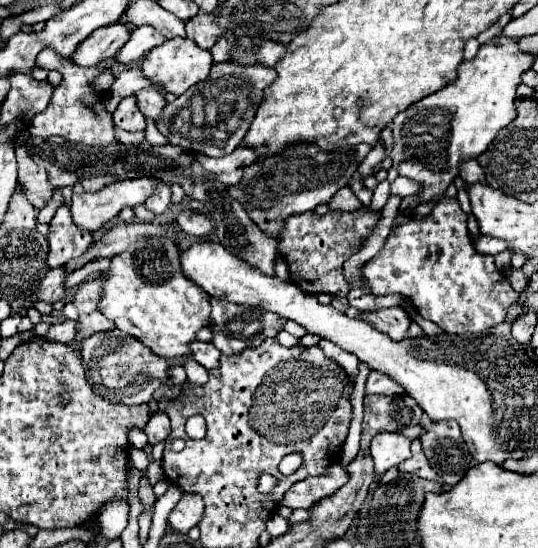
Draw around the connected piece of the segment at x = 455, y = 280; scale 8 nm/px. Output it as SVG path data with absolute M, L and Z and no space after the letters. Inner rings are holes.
M443 197L443 199L433 207L433 211L431 211L427 217L423 217L423 219L403 217L403 219L391 229L391 233L389 233L389 237L387 237L383 249L381 249L371 261L367 261L367 263L363 265L363 277L365 277L365 283L367 283L367 287L371 289L373 295L391 295L391 293L403 295L405 299L411 301L411 305L417 309L417 313L419 313L421 317L425 317L425 319L437 323L437 325L439 325L445 333L449 333L449 335L479 333L479 331L491 329L491 327L495 327L495 325L499 325L499 323L505 323L505 321L507 321L507 317L505 317L505 315L507 315L507 307L509 307L511 303L515 303L517 297L519 297L519 293L515 293L515 289L511 287L509 277L507 277L505 273L497 271L497 267L495 267L495 263L493 263L493 257L491 257L491 255L481 255L481 253L477 253L477 251L473 249L473 241L471 241L471 235L469 235L469 229L467 229L467 213L461 211L461 205L459 205L459 201L457 201L455 197Z

